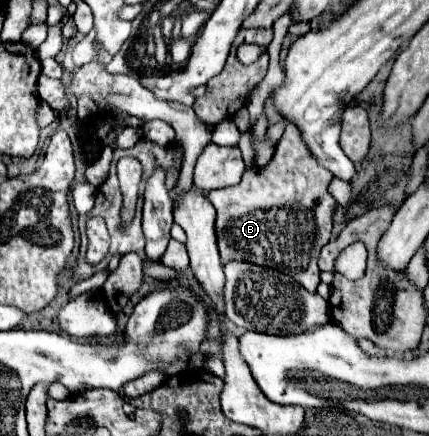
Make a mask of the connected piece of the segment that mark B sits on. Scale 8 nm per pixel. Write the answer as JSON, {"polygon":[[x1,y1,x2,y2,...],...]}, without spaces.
{"polygon":[[287,124,275,148,275,154,267,166,245,170,239,184,231,188,211,190,207,194,207,200,213,204,217,212,215,232,217,232,221,262,227,264,231,260,237,260,237,262,251,262,265,268,273,268,293,276,303,288,315,292,319,284,319,266,317,266,319,250,329,242,331,228,333,228,331,216,335,210,335,200,327,192,331,178,333,174,329,170,323,170,303,148,303,140,297,126]]}

